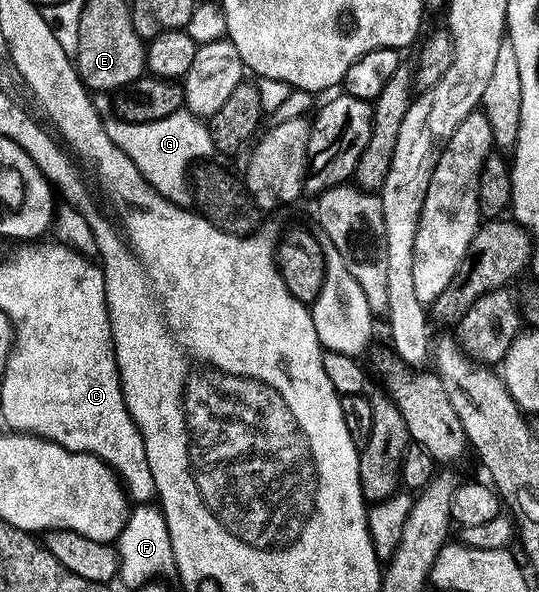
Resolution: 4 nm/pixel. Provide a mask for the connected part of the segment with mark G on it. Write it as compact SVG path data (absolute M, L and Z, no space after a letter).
M185 108L172 112L172 116L164 116L164 120L144 124L123 122L117 116L111 118L106 122L108 136L133 160L136 168L140 168L148 184L152 184L152 188L156 188L156 192L160 192L168 200L179 204L189 203L192 186L188 175L192 167L209 159L206 158L209 154L215 153L209 125Z

